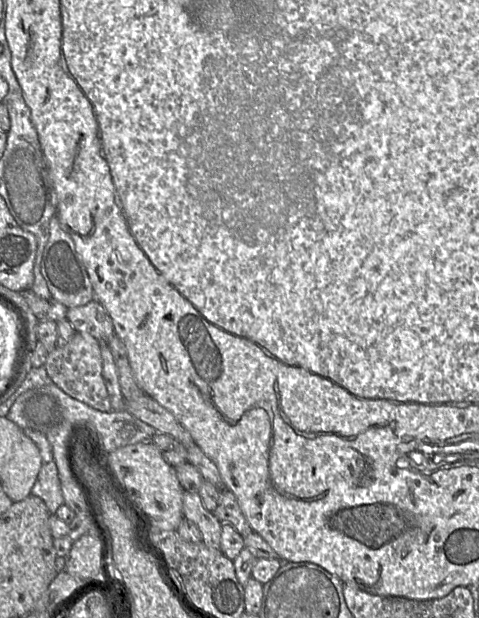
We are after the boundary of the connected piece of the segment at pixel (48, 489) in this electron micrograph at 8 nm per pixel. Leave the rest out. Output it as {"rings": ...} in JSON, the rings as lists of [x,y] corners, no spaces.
{"rings":[[[54,461],[42,464],[31,494],[45,502],[50,514],[55,514],[56,510],[64,504],[58,468]]]}

